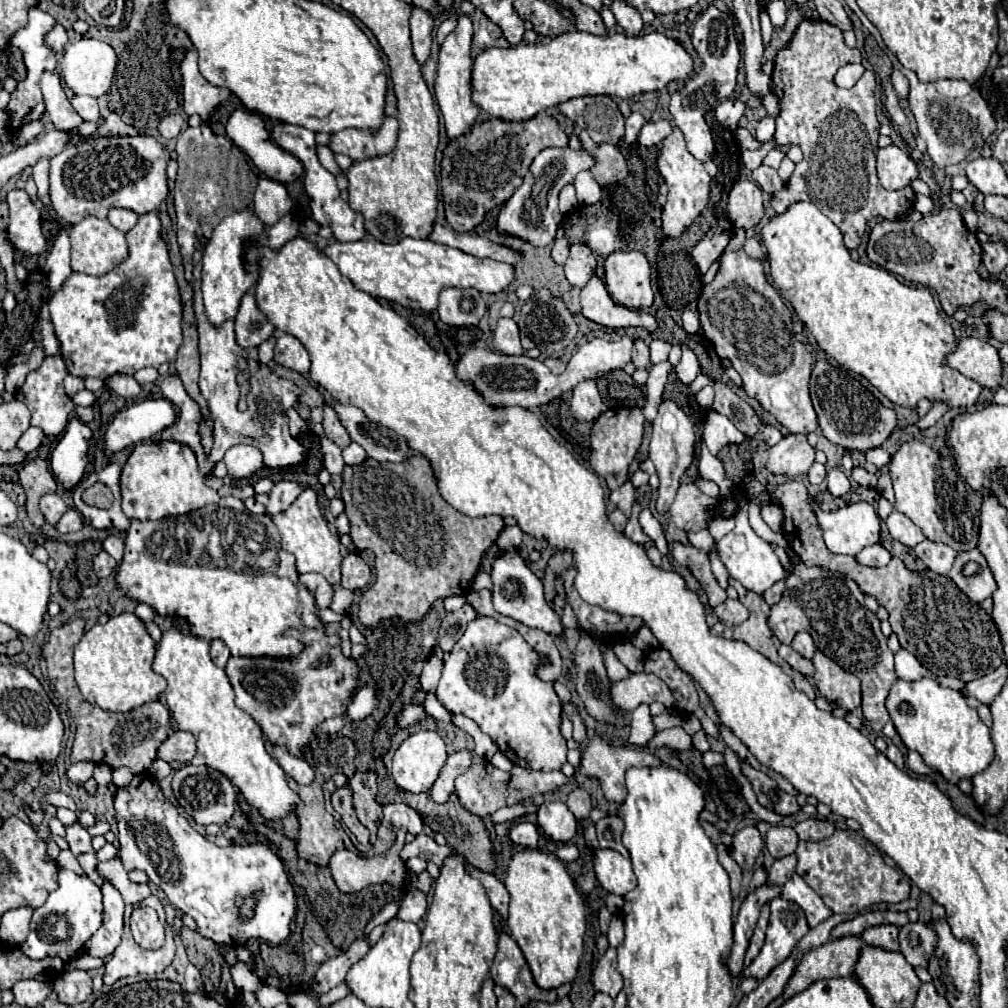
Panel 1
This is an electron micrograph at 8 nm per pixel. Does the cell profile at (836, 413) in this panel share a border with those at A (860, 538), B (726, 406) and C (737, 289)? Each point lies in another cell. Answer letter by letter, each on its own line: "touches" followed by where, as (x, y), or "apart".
A: apart
B: apart
C: touches (809, 393)

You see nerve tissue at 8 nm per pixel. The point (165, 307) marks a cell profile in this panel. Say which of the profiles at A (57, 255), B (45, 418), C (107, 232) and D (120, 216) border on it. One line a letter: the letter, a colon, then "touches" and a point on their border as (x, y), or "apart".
A: touches (62, 283)
B: touches (64, 363)
C: touches (111, 268)
D: touches (133, 226)

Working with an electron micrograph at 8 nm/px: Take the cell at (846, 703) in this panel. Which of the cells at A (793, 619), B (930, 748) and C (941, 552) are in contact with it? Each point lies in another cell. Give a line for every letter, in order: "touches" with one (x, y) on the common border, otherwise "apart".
A: touches (844, 670)
B: apart
C: apart

